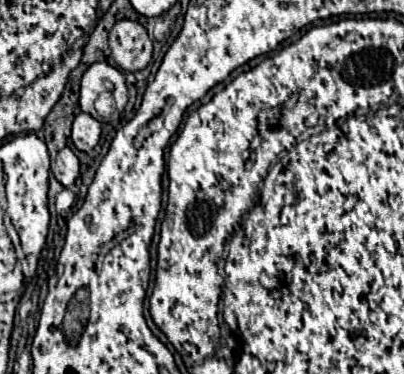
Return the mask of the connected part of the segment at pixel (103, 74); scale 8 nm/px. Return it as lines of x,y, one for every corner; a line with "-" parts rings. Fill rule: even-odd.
101,61
101,63
93,63
85,73
83,73
83,79
81,79
81,93
79,93
79,105
81,105
81,111
93,115
97,121
101,123
107,123
107,121
115,121
119,117
119,113
125,109
127,105
127,85
125,85
125,77
123,73
117,69
117,67
111,67
109,63
-
103,91
111,91
113,97
115,97
115,115
111,115
109,119
101,117
93,103
95,99
103,93

